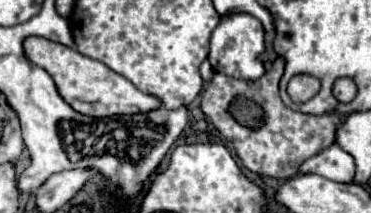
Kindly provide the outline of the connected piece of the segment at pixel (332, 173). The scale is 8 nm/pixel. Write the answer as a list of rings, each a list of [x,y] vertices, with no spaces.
[[[331,144],[331,148],[323,150],[319,156],[305,160],[301,164],[301,172],[319,174],[335,182],[351,182],[355,176],[355,162],[353,156],[347,154],[339,144]]]

